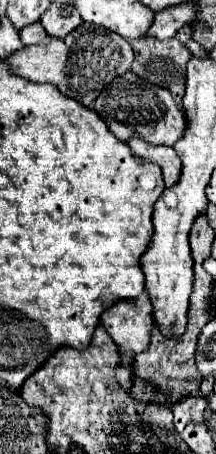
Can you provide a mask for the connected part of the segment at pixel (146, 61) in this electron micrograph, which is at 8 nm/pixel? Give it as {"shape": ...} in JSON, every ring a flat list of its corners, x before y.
{"shape":[[153,37,133,39,131,47,135,51,135,61,131,71,141,79,161,85,163,89,171,89,173,99,181,105,185,93,185,67,191,59,189,49,179,39,159,41]]}

